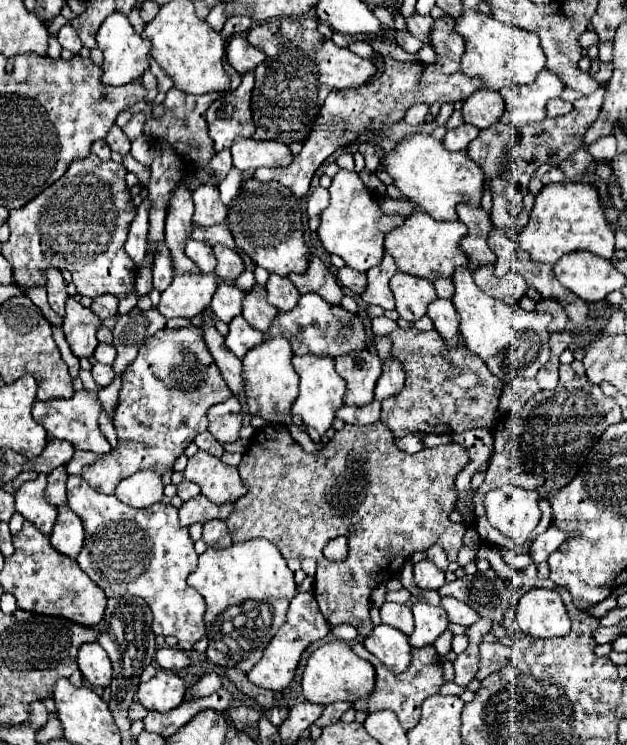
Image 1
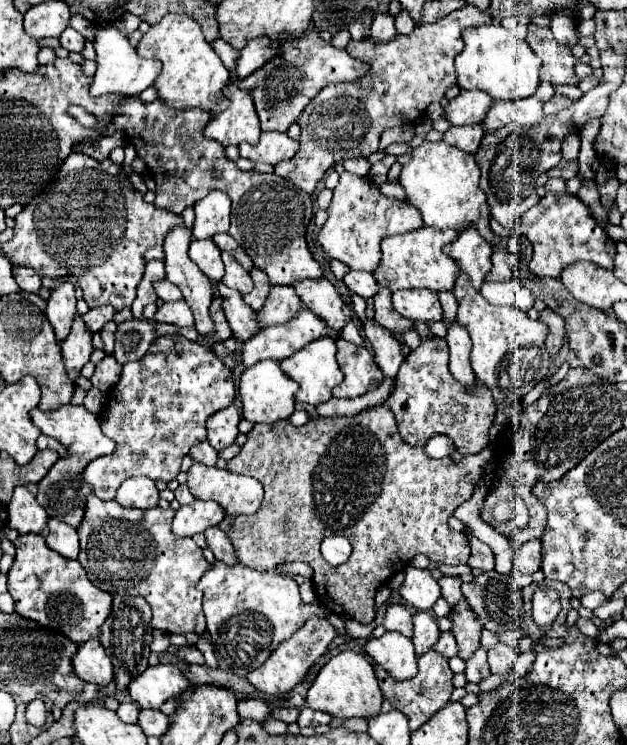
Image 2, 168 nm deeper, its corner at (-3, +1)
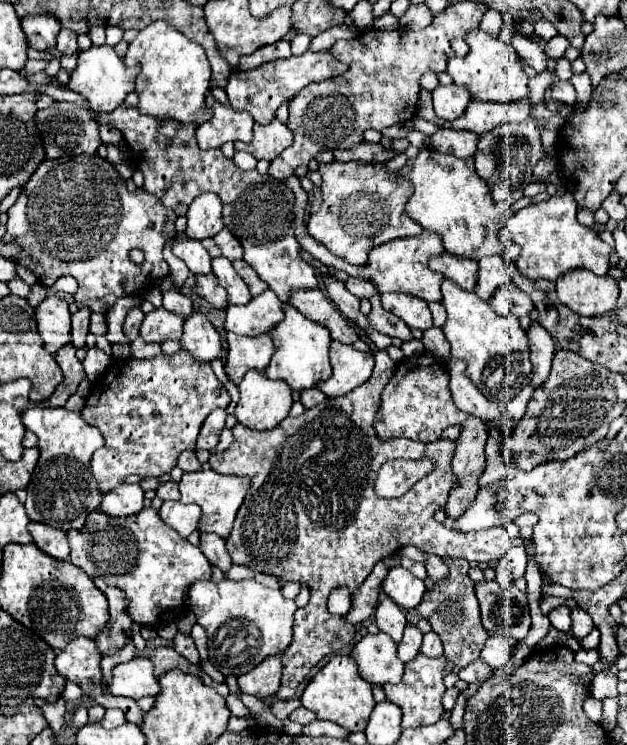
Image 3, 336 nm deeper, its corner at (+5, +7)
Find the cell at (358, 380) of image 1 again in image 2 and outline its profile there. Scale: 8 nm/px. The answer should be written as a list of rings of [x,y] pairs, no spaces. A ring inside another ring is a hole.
[[[343,338],[337,340],[337,364],[345,374],[345,380],[333,388],[333,396],[337,398],[357,398],[367,394],[381,380],[381,370],[373,360],[373,354],[355,346]]]

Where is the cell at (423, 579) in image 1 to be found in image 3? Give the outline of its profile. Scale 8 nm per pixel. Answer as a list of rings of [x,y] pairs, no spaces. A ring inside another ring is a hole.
[[[397,566],[391,568],[385,582],[383,582],[383,592],[393,598],[401,608],[411,610],[417,608],[423,594],[425,594],[425,582],[417,576],[413,576],[407,568]]]

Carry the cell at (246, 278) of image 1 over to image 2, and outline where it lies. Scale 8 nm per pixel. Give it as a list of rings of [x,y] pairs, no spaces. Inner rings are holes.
[[[217,282],[217,292],[223,298],[223,310],[225,310],[227,322],[233,330],[233,336],[239,342],[245,342],[249,336],[253,336],[257,332],[257,324],[253,320],[253,310],[243,302],[241,292],[231,290],[221,282]]]

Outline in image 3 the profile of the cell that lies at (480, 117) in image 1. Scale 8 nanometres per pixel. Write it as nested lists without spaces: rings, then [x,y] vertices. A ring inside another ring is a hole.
[[[449,84],[449,86],[437,86],[433,92],[433,100],[435,100],[435,114],[447,122],[453,122],[465,112],[471,94],[467,86]]]

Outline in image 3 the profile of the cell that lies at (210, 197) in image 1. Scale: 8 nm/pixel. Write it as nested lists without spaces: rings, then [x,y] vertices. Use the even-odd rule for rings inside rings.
[[[213,192],[199,194],[189,210],[187,210],[187,234],[193,240],[203,240],[207,236],[215,236],[219,230],[223,230],[223,220],[221,220],[221,198]]]

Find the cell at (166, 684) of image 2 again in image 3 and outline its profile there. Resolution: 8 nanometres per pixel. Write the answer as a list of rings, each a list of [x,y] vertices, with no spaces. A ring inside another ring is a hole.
[[[143,656],[115,666],[109,686],[111,694],[127,696],[133,700],[139,700],[143,696],[157,696],[161,686],[157,676],[153,674],[153,668],[153,662]]]

